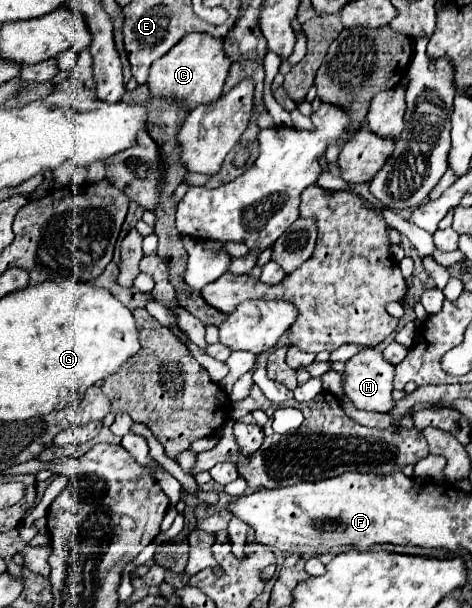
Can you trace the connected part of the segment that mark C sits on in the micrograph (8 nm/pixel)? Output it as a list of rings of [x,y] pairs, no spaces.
[[[196,31],[188,33],[188,37],[182,37],[180,45],[176,45],[172,53],[166,53],[152,63],[146,83],[152,95],[174,97],[176,101],[184,101],[184,105],[194,109],[202,103],[212,103],[222,95],[230,65],[232,63],[228,61],[228,57],[224,57],[224,39],[208,37],[208,33]]]

